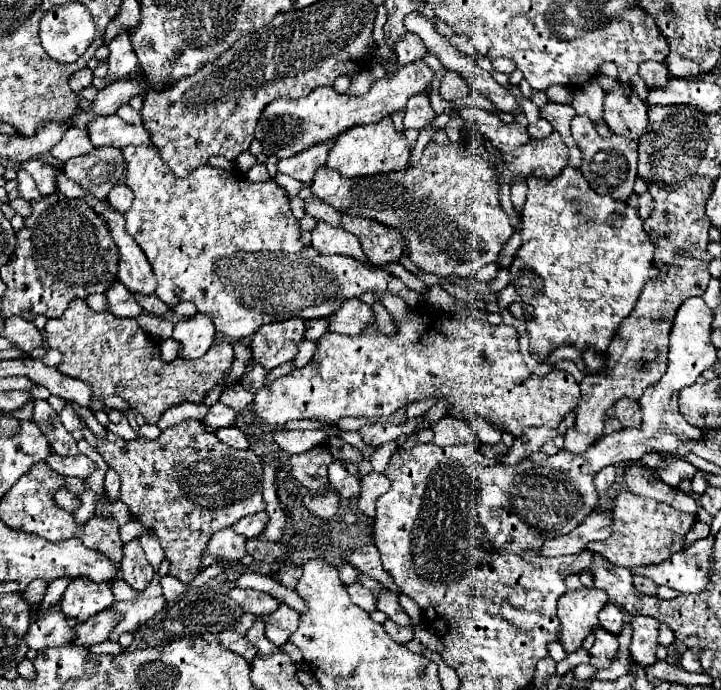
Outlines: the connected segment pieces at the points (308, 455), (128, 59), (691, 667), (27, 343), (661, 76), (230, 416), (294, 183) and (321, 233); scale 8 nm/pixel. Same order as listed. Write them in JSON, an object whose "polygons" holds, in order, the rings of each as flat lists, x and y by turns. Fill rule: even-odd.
{"polygons":[[[314,446,308,452,292,456,290,468,300,484,304,484,312,494,318,494,328,488,326,470,332,460,334,458,328,452,328,446]],[[128,28,120,30,108,48,110,48,108,78,110,80,126,78,128,72,132,72,138,64,138,56,136,56,132,42,130,42,130,30]],[[686,650,680,658,680,666,688,672,702,672,702,666,698,662,698,656,692,652,692,650]],[[10,316,4,320,2,338,12,342,22,352,32,352,34,348,42,346,42,342,44,342,44,338,42,338,40,330,34,326,34,322,24,320,20,316]],[[642,62,640,68,638,68,638,74,642,76,642,80,648,84,648,86,666,86,670,74,668,70,664,68,664,64,660,62]],[[216,402,214,406,208,408,208,414,204,422,212,428,224,428,224,426,234,426,236,422,236,412,230,406,224,406,222,402]],[[280,174,280,176,276,176,276,180,280,182,280,186,282,188,289,191,289,193,287,194,290,196,296,196,301,189,310,186,310,184,303,183,301,181,292,178,289,175,284,175,284,174]],[[320,222,320,226,316,226,316,230,312,230,312,246,320,254,344,254,344,256,356,258,356,260,372,266,372,262,362,252,358,238,354,234,346,232,344,228,332,228,332,226]]]}

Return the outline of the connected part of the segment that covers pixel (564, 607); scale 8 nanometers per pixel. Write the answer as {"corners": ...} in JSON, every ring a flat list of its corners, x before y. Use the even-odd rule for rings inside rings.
{"corners":[[596,588,568,590,558,598,558,618,560,632,558,642,564,650,576,652,584,638,598,626,598,612,608,604,608,594]]}

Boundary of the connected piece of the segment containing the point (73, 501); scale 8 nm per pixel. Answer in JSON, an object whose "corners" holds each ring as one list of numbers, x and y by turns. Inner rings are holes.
{"corners":[[58,490,56,496,54,496,54,500,64,510,72,510,72,512,78,510,78,498,74,494,70,494,68,490]]}

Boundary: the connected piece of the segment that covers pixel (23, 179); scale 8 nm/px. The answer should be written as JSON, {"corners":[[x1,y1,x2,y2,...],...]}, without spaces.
{"corners":[[18,170,18,188,16,188,14,196,20,196,20,198,24,198,24,200,28,200,28,202,30,202,30,200,40,198,42,194,38,192,34,178,32,178,28,172]]}

